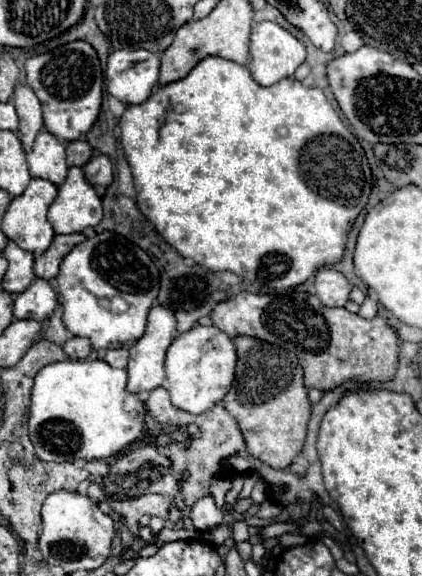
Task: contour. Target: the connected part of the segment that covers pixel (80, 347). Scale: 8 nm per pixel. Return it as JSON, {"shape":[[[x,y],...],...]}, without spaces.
{"shape":[[[71,337],[65,345],[63,351],[71,357],[71,359],[85,359],[91,353],[91,343],[85,337]]]}

